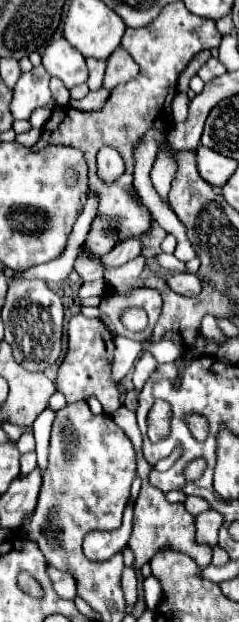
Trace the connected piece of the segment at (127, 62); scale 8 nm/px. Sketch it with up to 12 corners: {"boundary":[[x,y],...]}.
{"boundary":[[122,47],[108,59],[104,89],[112,91],[138,75],[138,65]]}

